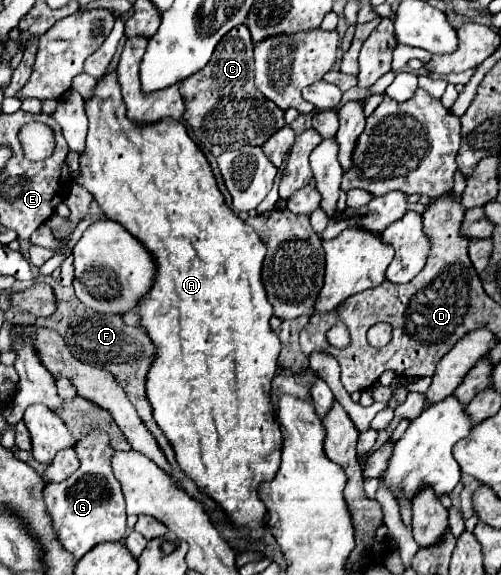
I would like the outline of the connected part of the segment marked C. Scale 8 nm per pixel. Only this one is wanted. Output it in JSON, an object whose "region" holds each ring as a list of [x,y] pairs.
{"region":[[[245,24],[229,30],[217,44],[207,66],[181,82],[181,96],[185,100],[183,118],[213,156],[245,144],[263,146],[265,140],[285,126],[283,110],[269,102],[253,84],[253,40]]]}

